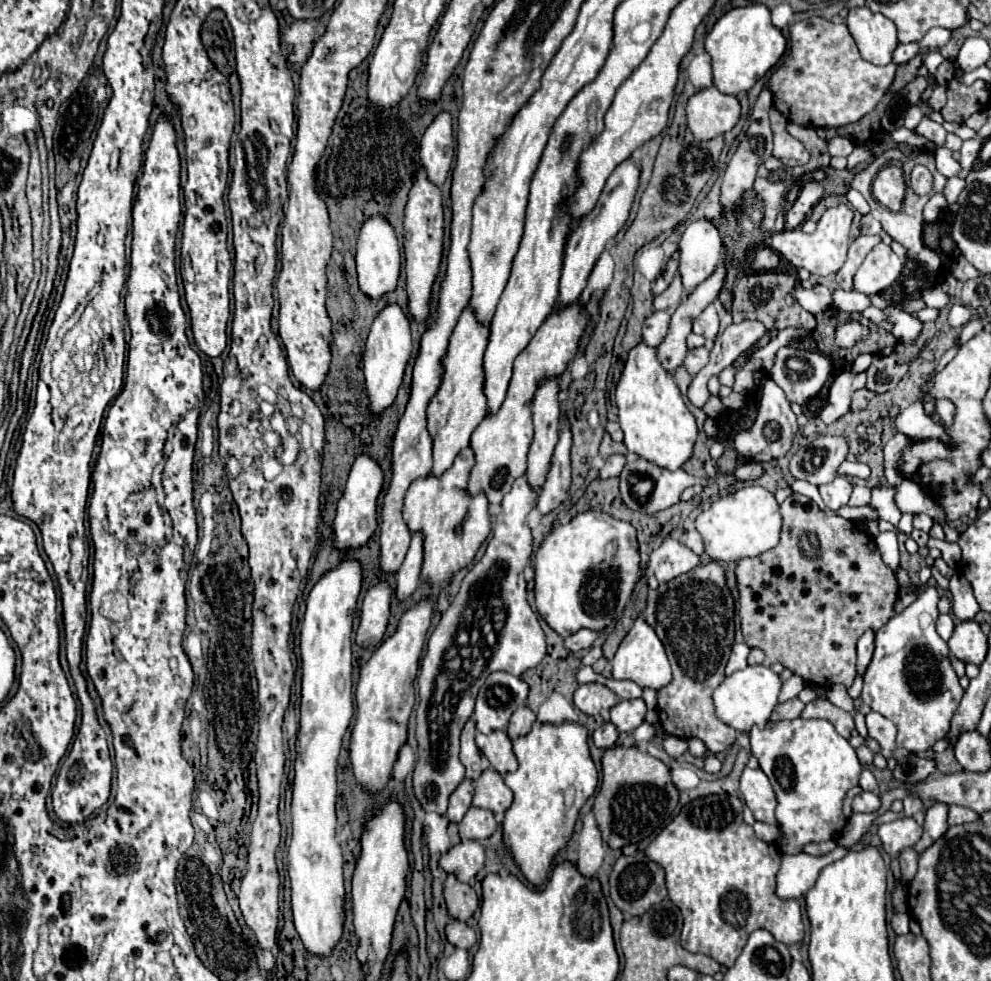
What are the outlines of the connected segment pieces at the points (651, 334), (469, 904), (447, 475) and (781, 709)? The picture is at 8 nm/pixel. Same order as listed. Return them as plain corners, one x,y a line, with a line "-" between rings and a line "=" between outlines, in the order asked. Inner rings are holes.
654,311
646,321
644,321
644,343
650,347
658,347
666,333
668,333
668,325
670,325
670,313
668,311
=
448,875
444,883
444,899
448,905
448,913
458,921
468,921
478,909
478,895
468,885
458,881
454,875
=
470,447
462,449
454,459
452,467
446,469
440,477
426,475
416,479
404,499
404,519
410,531
424,531
424,565
422,577
430,585
450,583
452,575
466,567
478,547
490,533
490,515
488,515
488,499
482,495
468,493
468,477
474,467
474,451
=
798,697
788,699
786,703
776,705
774,715
772,715
772,721
778,721
778,719
796,719
796,717
800,717
802,709
804,709
804,703

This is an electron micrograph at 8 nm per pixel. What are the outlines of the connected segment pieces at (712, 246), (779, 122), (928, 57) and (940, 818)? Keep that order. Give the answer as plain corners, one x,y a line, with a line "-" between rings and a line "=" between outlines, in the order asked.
694,221
686,227
680,239
680,275
684,283
684,297
688,297
698,283
704,283
722,259
724,247
718,229
706,221
=
772,109
770,121
772,121
772,131
774,131
774,157
778,157
784,165
790,167
808,163
810,155
804,149
804,145
786,131
786,125
788,125
786,117
778,109
=
928,51
926,55
924,55
924,65
928,67
928,71
930,73
936,73
936,69
938,69
938,65
944,61
944,57
938,53
938,51
=
934,803
928,811
926,811
926,819
924,819
924,835
922,839
914,845
916,853
922,853
926,847
930,847
930,843
938,841
946,831
948,831
948,805
946,803

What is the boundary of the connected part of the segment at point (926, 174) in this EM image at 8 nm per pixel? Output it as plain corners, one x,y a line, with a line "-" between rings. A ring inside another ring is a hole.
916,165
910,175
910,183
916,195
926,195
932,189
932,173
924,165

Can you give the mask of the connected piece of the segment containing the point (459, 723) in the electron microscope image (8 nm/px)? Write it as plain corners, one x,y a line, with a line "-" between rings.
526,477
516,479
512,491
502,499
502,511
496,517
494,537
490,539
482,559
462,579
458,595
450,603
448,611
442,615
440,623
436,625
428,641
428,651
418,675
418,687
420,687
420,705
416,713
418,763
414,769
414,793
422,803
424,811
434,811
444,815
448,809
450,793
464,779
464,767
458,759
460,731
474,711
478,689
486,681
486,677
496,669
506,669
506,673
518,677
542,661
546,635
536,619
536,613
532,611
527,601
527,585
524,581
524,567
528,565
530,553
533,552
533,538
530,529
526,527
526,517
534,505
536,505
536,493
530,489

